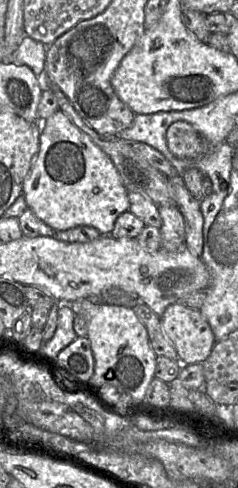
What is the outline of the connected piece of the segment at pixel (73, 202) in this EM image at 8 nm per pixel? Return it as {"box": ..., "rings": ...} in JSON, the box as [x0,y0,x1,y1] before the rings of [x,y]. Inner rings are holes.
{"box":[22,110,130,235],"rings":[[[60,110],[44,120],[39,140],[39,151],[22,187],[27,208],[55,232],[90,226],[96,228],[101,235],[110,235],[118,216],[130,207],[128,190],[110,157]]]}

